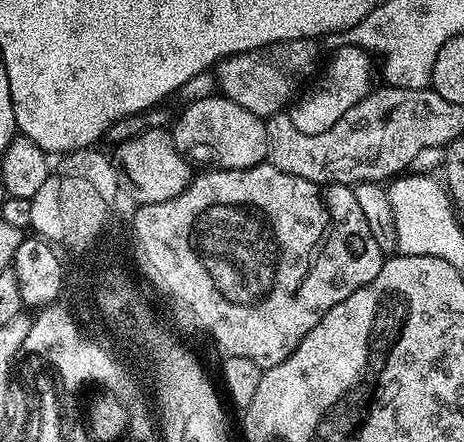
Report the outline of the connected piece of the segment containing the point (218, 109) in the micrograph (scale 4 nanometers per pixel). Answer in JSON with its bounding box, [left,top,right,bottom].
[173,96,267,170]

